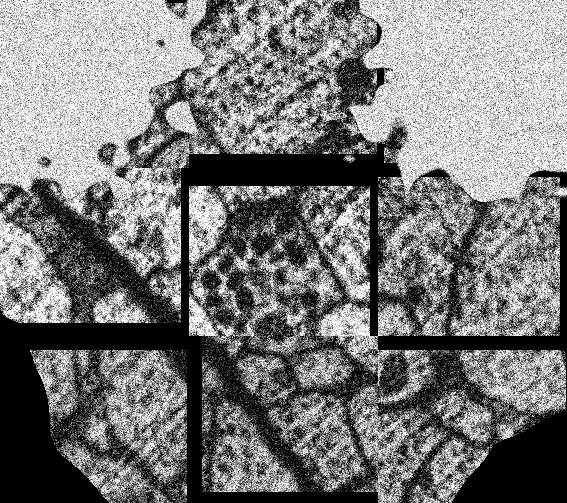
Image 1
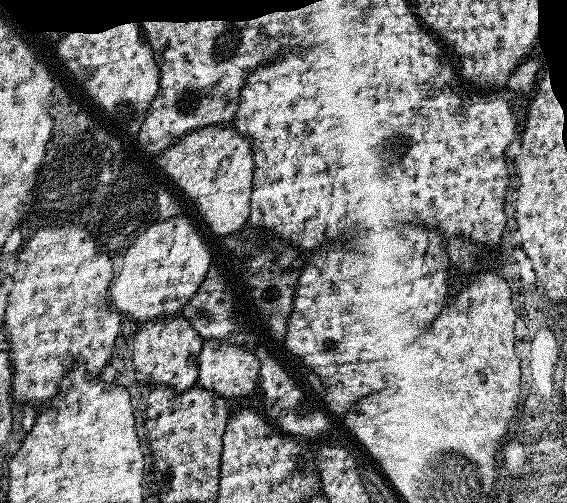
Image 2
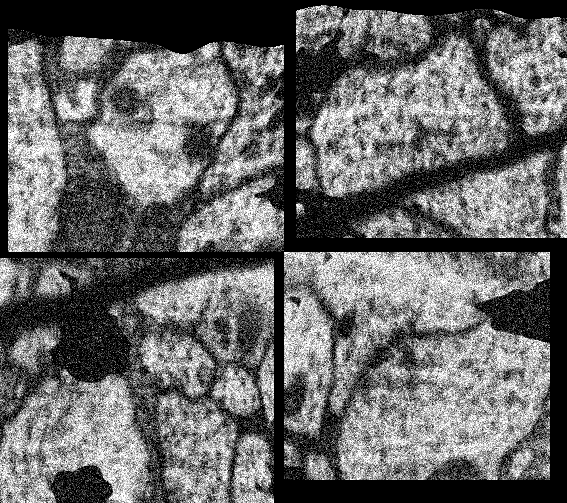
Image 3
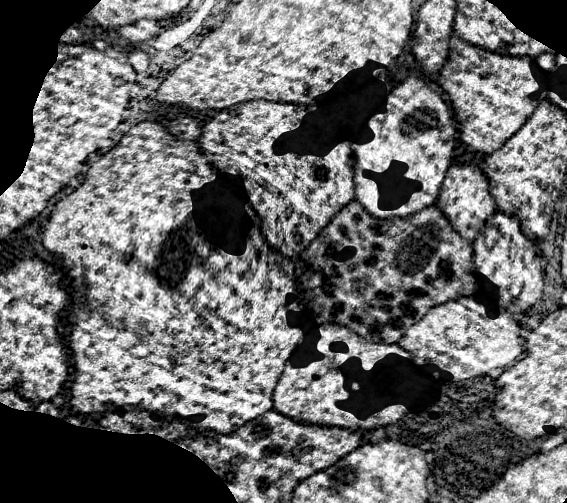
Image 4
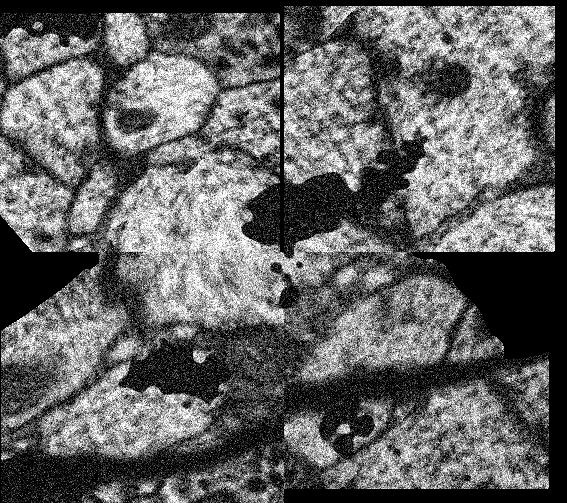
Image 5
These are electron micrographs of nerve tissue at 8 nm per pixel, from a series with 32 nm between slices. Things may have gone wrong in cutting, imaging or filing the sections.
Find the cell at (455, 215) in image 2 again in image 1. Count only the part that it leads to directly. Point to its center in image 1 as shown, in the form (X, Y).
(303, 67)

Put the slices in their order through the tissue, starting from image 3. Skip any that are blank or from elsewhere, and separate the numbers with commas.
3, 4, 1, 5, 2

